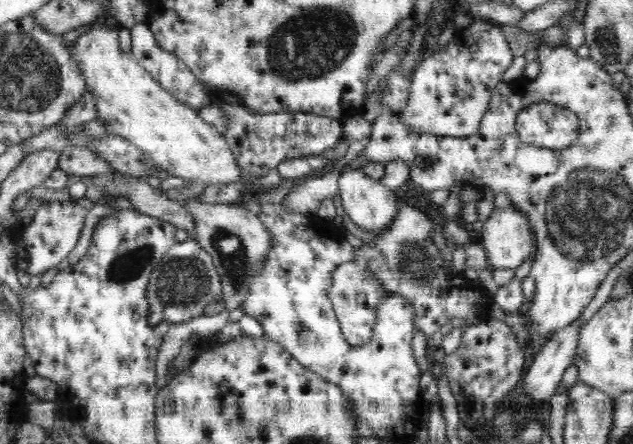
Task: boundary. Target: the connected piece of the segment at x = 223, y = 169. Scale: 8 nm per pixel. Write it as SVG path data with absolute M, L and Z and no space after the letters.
M99 19L95 23L97 25L95 29L82 33L72 43L72 57L86 79L86 88L94 95L98 119L102 119L103 124L107 124L108 118L114 120L107 124L109 135L124 138L139 150L149 154L154 165L158 165L160 169L166 171L174 182L189 180L191 183L202 182L208 187L213 186L212 184L232 184L244 180L240 166L230 151L223 134L214 126L207 124L196 109L180 102L167 90L164 90L161 84L154 80L141 64L138 64L131 52L122 52L118 45L118 27L116 25L107 19Z

